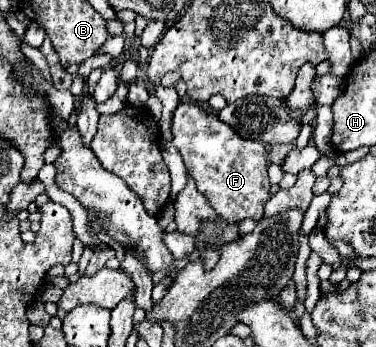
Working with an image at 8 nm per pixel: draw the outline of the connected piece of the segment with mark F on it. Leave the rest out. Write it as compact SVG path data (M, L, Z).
M182 102L176 108L172 136L174 146L184 158L188 174L196 180L198 190L224 222L262 218L262 206L270 198L270 182L266 174L268 158L262 142L240 138L216 114L206 112L192 102Z

